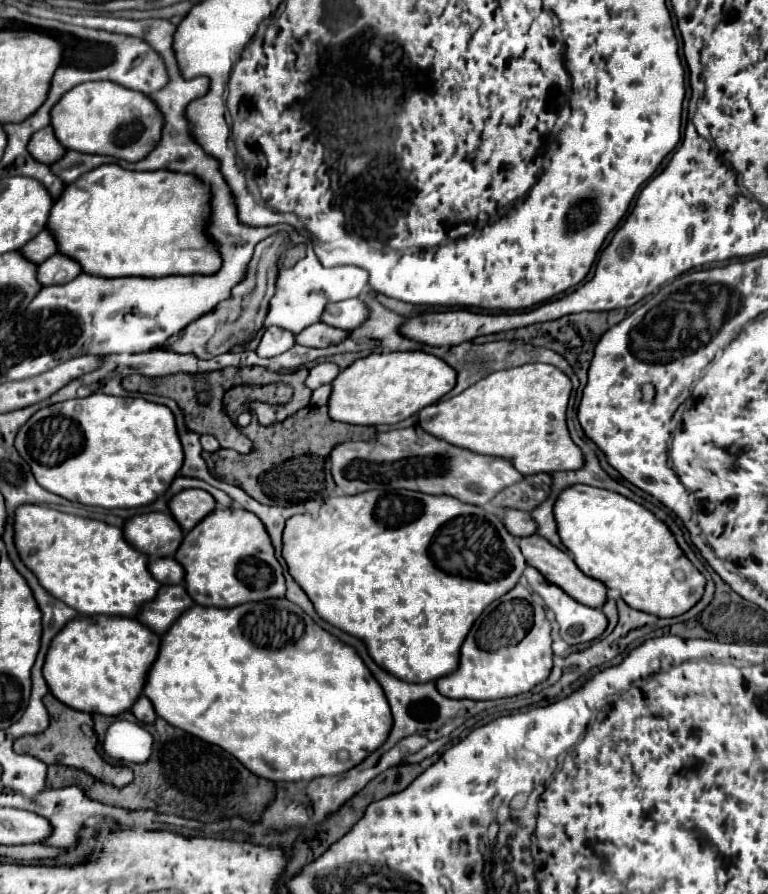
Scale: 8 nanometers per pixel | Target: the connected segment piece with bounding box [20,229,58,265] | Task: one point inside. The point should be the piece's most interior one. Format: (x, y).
(42, 246)

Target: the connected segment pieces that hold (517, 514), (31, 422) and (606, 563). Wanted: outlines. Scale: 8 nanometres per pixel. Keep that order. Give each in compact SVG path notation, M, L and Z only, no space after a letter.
M504 509L504 517L502 517L508 533L512 533L514 537L528 537L532 533L536 533L536 523L530 517L530 513L524 513L520 509Z
M100 393L84 399L62 401L36 411L18 429L14 445L20 457L30 465L40 487L64 499L104 509L150 505L170 487L184 461L174 415L168 407L140 397L112 397Z
M572 485L558 495L554 519L562 545L572 553L578 569L608 589L620 591L632 609L656 617L678 617L700 601L704 577L684 557L672 531L646 507L614 491Z

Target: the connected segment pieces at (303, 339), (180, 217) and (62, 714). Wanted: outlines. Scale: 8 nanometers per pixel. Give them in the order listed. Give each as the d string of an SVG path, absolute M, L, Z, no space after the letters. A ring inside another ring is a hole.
M316 323L316 325L310 325L308 329L300 331L296 335L296 343L304 345L304 347L328 347L328 345L342 341L344 337L346 337L346 331L334 329L326 323Z
M102 165L96 167L84 175L80 175L74 183L68 183L64 187L64 193L54 199L52 205L52 213L48 215L48 229L52 229L52 233L56 233L56 241L60 241L60 253L64 253L66 257L72 257L74 261L80 261L80 269L84 273L92 273L92 275L100 275L100 277L162 277L162 275L208 275L208 273L216 273L220 269L220 255L218 255L218 247L206 237L206 225L208 225L208 185L202 183L200 179L196 179L194 175L186 175L186 173L172 173L172 171L128 171L122 169L118 165Z
M50 693L44 697L44 707L50 713L50 719L56 719L50 723L50 727L34 737L20 737L14 741L14 751L16 753L24 753L24 755L32 755L40 761L44 761L46 765L52 763L62 763L62 765L70 765L70 767L78 767L78 769L86 769L90 775L94 775L96 779L104 781L104 783L112 783L116 787L122 787L126 783L132 781L132 769L124 767L124 765L112 765L108 763L98 751L98 737L94 733L94 723L92 717L88 713L80 713L74 711L70 707L66 707L64 703L60 703L56 697L52 697Z

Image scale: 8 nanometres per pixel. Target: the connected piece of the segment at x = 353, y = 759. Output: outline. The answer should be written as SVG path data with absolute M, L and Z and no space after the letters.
M286 597L252 601L232 609L192 605L164 633L142 693L152 701L158 717L220 745L252 773L270 781L310 781L344 773L376 751L392 729L384 691L358 653L318 627Z

